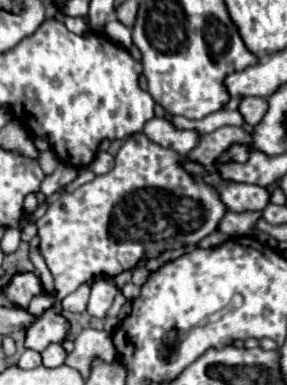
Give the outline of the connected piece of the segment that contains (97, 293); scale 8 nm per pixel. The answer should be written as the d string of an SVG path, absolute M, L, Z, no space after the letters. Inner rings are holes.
M106 281L94 283L92 293L90 293L90 301L88 301L88 313L90 313L92 317L104 319L106 313L108 313L108 309L110 309L112 303L114 303L116 293L118 293L118 289L112 287L112 285L106 283Z

